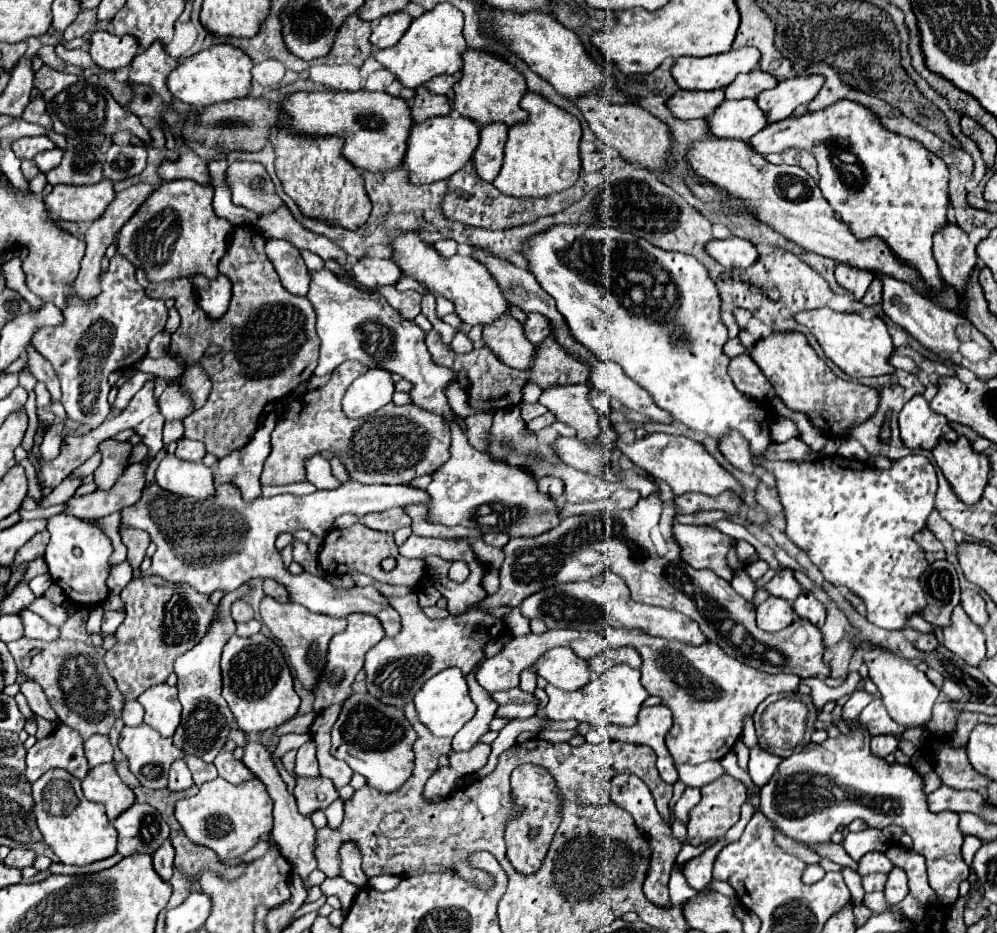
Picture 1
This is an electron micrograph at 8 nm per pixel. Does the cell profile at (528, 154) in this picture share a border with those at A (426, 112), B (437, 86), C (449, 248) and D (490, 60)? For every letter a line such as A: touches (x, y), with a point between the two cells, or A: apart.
A: apart
B: apart
C: apart
D: touches (524, 110)

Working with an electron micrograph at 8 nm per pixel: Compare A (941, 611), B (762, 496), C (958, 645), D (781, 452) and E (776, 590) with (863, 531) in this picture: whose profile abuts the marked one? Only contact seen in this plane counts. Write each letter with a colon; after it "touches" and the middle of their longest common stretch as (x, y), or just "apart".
A: touches (922, 589)
B: touches (779, 499)
C: apart
D: touches (781, 460)
E: apart

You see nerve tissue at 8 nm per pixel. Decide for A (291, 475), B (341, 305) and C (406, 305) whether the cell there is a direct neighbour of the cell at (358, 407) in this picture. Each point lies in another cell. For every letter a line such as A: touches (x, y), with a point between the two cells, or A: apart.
A: touches (344, 396)
B: touches (381, 368)
C: apart

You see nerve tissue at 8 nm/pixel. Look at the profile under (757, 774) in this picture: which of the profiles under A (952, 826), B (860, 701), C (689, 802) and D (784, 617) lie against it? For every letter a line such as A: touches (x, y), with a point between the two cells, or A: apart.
A: touches (772, 774)
B: apart
C: apart
D: apart

